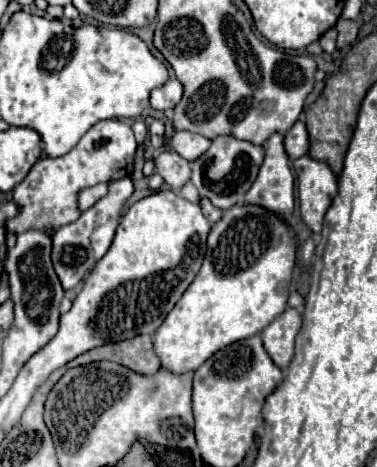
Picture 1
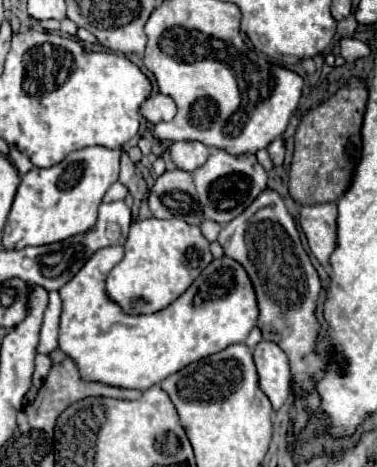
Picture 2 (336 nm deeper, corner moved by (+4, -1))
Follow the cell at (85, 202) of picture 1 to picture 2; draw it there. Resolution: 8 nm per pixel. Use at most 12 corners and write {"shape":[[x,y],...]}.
{"shape":[[120,181],[108,189],[104,203],[120,201],[128,195]]}

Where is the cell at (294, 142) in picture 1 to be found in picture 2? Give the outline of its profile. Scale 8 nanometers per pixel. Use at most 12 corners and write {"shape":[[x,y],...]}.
{"shape":[[274,139],[268,153],[274,167],[284,163],[284,139]]}

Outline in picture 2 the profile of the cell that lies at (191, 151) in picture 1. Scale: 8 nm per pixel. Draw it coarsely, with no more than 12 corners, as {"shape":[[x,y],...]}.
{"shape":[[178,141],[170,147],[174,165],[196,171],[210,149],[200,141]]}

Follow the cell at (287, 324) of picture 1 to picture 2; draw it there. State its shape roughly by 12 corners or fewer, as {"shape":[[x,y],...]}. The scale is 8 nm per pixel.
{"shape":[[272,341],[254,349],[260,389],[278,411],[290,393],[286,353]]}

